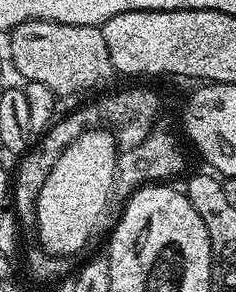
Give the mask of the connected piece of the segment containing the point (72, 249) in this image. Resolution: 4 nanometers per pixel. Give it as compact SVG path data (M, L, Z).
M86 129L54 161L46 185L38 193L37 225L38 243L52 255L76 255L88 243L104 206L112 197L112 182L116 180L118 148L116 137L108 129Z

